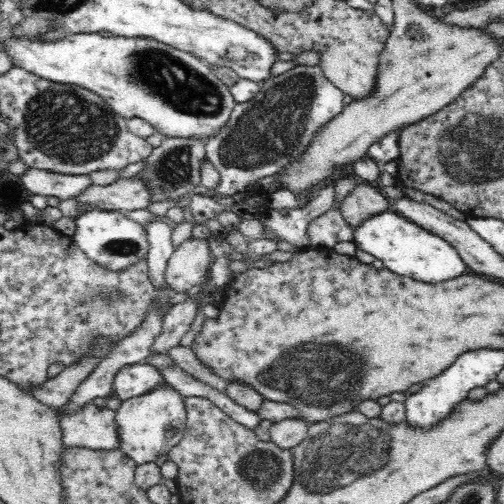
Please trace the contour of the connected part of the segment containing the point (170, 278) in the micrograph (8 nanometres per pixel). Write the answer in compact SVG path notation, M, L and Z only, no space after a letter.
M189 238L175 248L167 262L165 282L168 288L187 295L192 286L203 285L211 261L208 239Z

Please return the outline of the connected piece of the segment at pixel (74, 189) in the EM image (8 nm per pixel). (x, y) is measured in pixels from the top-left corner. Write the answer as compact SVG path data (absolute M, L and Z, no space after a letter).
M30 168L20 175L17 180L32 194L56 196L61 200L78 196L91 186L90 176L68 176L49 172L48 170Z

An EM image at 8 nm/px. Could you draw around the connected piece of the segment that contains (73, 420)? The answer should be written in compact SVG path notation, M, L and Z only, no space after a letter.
M90 403L81 411L62 415L59 410L62 433L62 452L68 447L84 447L99 451L120 449L121 438L115 421L115 412Z

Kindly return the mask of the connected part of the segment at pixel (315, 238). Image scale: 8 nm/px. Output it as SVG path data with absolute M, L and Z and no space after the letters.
M330 209L312 220L307 228L310 248L333 248L338 242L354 242L353 230L340 211Z

